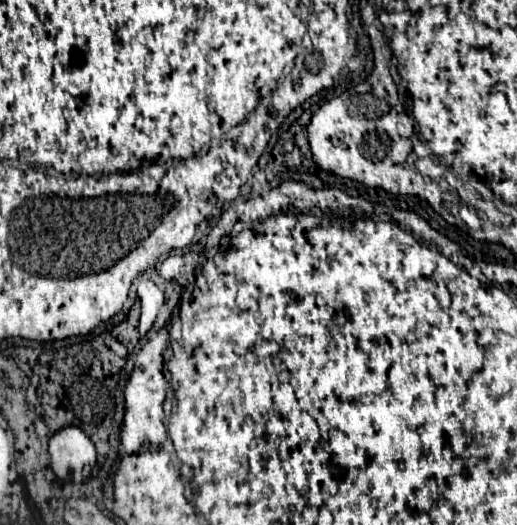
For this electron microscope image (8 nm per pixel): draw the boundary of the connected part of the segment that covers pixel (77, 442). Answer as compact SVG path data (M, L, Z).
M64 428L50 438L52 470L64 482L82 484L82 470L86 464L96 462L96 450L90 438L80 428Z

